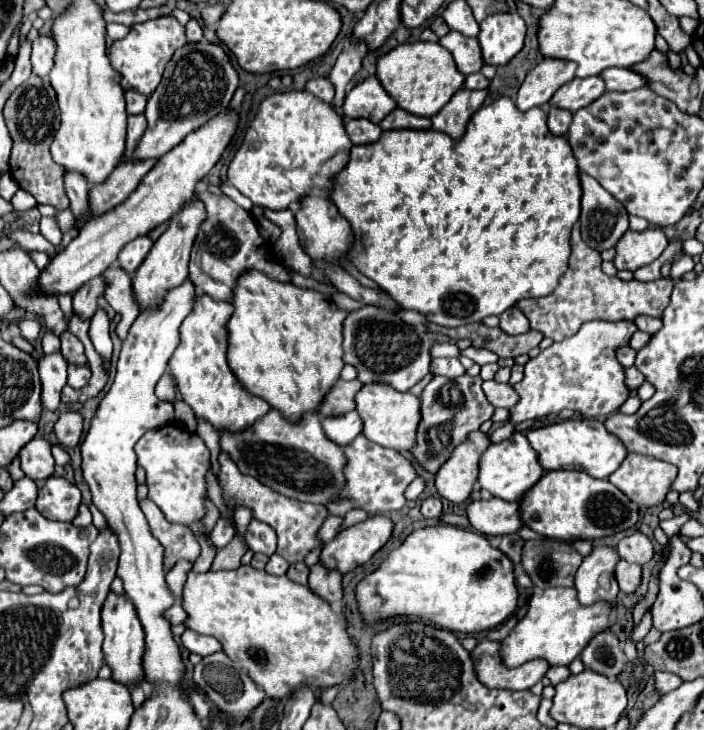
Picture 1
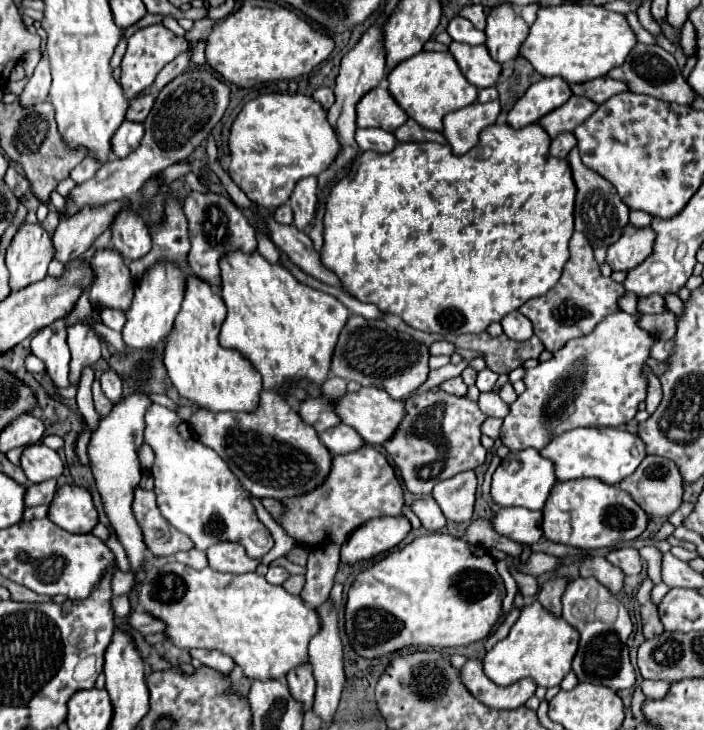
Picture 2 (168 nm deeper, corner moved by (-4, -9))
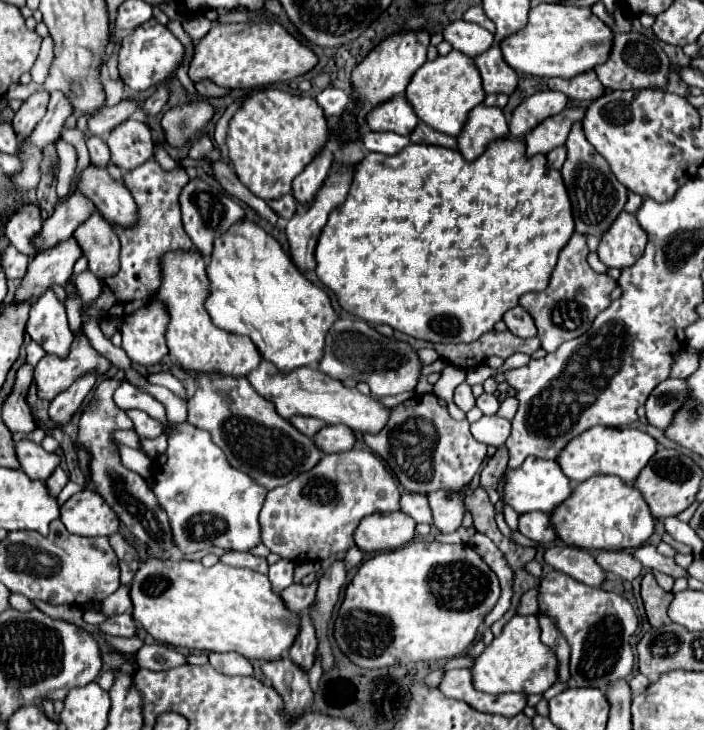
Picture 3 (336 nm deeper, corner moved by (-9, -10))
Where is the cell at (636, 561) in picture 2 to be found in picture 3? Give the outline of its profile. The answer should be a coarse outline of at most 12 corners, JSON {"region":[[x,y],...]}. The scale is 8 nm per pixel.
{"region":[[601,551],[595,561],[625,581],[643,569],[629,551]]}

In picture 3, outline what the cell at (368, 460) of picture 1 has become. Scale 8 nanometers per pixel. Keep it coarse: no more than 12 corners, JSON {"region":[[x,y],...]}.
{"region":[[369,449],[323,455],[269,491],[261,543],[323,561],[365,515],[399,511]]}

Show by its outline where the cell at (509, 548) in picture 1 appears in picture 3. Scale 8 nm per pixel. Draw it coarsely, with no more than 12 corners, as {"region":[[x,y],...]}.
{"region":[[537,589],[523,593],[517,613],[537,613]]}

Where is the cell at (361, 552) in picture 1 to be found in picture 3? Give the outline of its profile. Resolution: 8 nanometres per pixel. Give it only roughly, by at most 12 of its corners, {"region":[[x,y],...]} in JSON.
{"region":[[397,513],[361,519],[355,545],[389,551],[409,543],[415,521]]}

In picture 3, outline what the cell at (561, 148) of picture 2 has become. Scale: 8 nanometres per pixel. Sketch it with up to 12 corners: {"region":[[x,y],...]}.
{"region":[[565,147],[547,153],[547,167],[561,169]]}

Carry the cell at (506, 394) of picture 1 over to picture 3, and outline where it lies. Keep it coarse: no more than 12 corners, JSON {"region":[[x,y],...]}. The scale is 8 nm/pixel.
{"region":[[481,393],[475,405],[483,415],[495,415],[499,401],[495,395]]}

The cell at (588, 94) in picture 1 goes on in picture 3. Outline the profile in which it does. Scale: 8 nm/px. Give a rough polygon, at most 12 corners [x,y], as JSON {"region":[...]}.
{"region":[[585,109],[553,115],[523,137],[527,157],[561,147]]}

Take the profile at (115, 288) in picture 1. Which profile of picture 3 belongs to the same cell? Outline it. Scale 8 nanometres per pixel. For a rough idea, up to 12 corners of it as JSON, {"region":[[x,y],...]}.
{"region":[[93,211],[73,233],[89,269],[117,273],[119,239]]}

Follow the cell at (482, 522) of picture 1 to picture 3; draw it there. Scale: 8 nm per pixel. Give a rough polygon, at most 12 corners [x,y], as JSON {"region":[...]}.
{"region":[[549,513],[519,517],[519,531],[537,541],[553,543],[557,533]]}

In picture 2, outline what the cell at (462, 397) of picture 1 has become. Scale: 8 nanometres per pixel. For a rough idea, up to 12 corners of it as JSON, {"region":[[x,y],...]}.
{"region":[[416,392],[384,444],[412,494],[486,458],[468,396]]}

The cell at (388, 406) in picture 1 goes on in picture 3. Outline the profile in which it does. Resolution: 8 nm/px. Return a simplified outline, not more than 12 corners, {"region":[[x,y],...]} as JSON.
{"region":[[263,359],[247,379],[283,419],[377,433],[389,409],[317,371]]}

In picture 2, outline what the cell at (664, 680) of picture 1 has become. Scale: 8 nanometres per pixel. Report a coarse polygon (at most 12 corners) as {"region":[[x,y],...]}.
{"region":[[666,680],[642,682],[642,692],[652,698],[664,698],[670,684]]}

